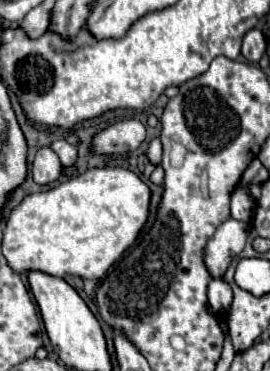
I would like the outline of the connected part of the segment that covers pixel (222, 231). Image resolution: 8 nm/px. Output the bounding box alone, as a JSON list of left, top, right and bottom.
[205,219,249,279]

